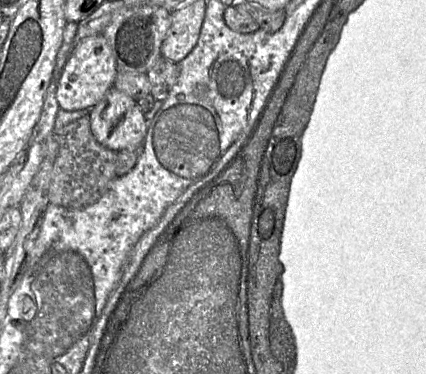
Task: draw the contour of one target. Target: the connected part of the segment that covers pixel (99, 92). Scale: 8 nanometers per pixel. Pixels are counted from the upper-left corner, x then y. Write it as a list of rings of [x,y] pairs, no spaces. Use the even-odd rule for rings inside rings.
[[[102,33],[78,40],[58,82],[56,99],[60,109],[90,110],[105,96],[117,74],[115,57]]]

